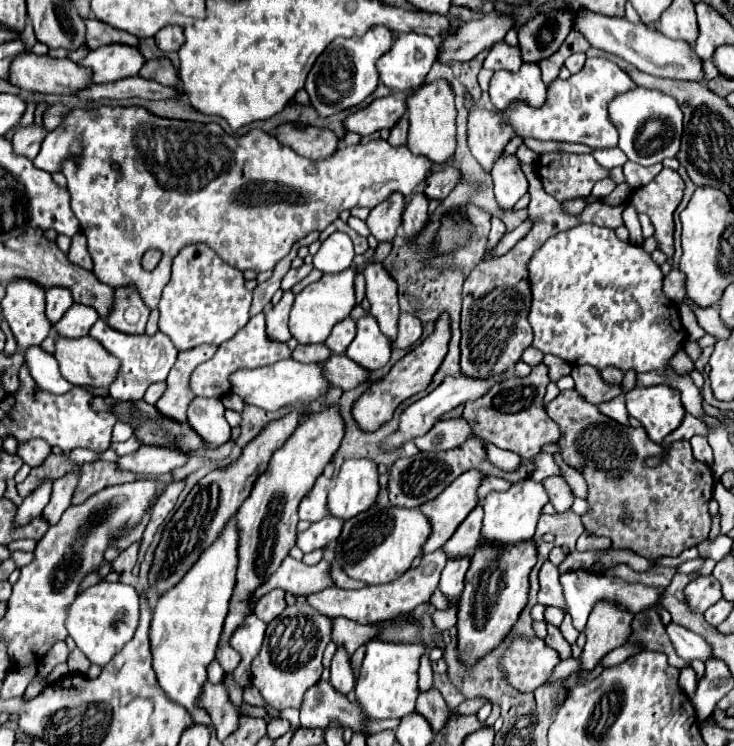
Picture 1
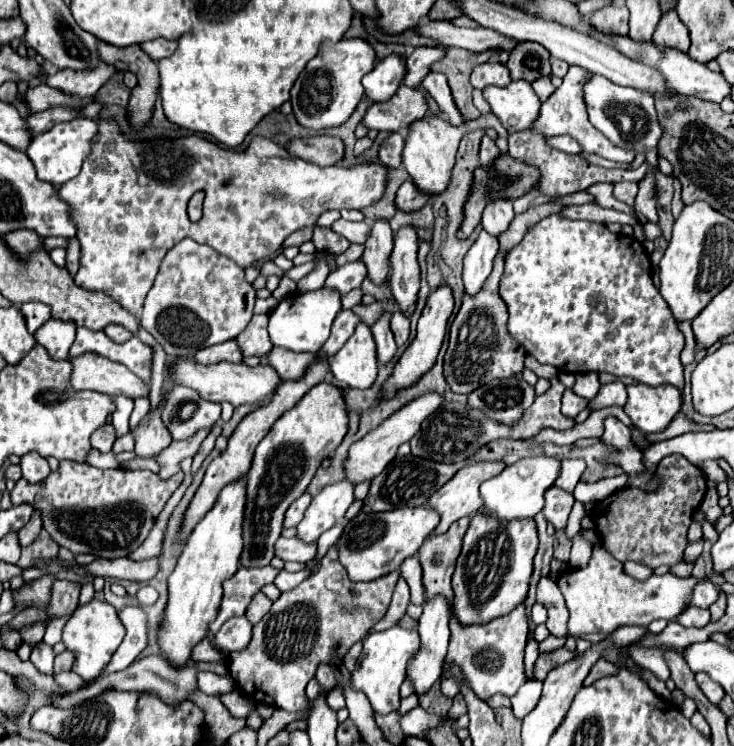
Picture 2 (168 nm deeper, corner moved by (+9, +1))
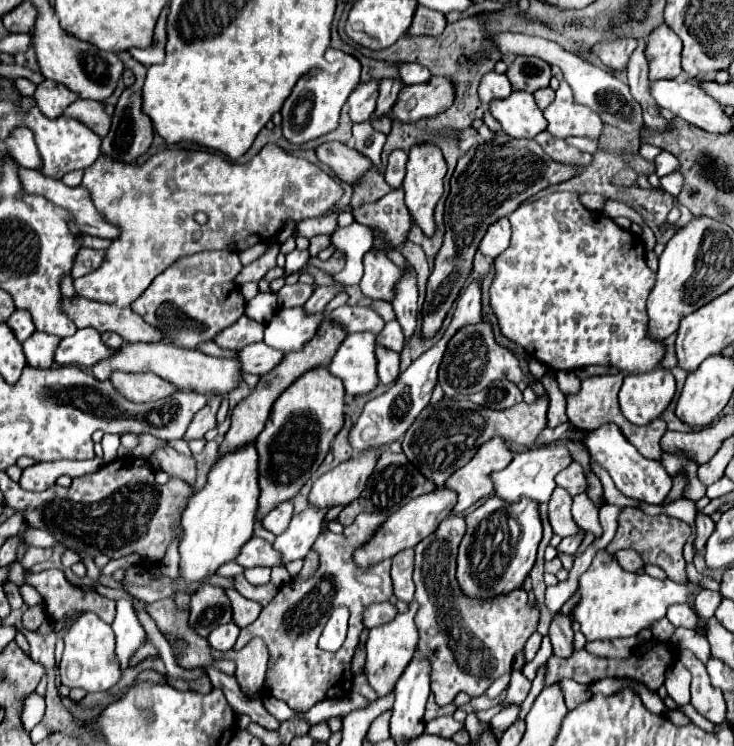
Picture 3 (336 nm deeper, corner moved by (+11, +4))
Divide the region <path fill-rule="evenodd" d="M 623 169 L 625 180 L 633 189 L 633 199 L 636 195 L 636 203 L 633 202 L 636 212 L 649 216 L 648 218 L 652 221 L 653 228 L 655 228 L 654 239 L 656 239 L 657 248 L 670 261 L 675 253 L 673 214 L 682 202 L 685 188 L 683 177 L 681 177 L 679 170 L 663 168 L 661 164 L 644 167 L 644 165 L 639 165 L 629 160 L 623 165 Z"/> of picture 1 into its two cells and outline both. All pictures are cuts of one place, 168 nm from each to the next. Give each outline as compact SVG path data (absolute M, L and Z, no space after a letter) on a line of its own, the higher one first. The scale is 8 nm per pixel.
M627 161L625 165L623 165L624 175L626 177L626 182L628 185L632 187L632 189L638 189L638 187L642 187L650 183L652 179L657 177L658 173L662 171L663 165L655 164L650 167L644 167L644 165L639 165L634 162Z
M662 168L655 179L638 189L633 189L633 202L636 212L647 214L655 228L654 239L657 248L668 260L674 256L673 214L681 204L685 183L679 170Z

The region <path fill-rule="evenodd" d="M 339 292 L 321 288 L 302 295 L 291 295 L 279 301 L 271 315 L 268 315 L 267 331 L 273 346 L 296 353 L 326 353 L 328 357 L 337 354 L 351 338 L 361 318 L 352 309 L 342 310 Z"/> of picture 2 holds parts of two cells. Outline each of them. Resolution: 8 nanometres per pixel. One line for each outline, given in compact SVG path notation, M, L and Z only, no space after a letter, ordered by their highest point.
M321 288L302 295L294 294L279 301L277 308L268 315L267 331L273 346L296 353L322 353L331 325L342 311L341 298L339 292Z
M352 309L342 310L337 314L333 325L331 325L330 335L325 341L323 352L331 356L337 354L351 338L358 324L362 323L361 318L352 312Z

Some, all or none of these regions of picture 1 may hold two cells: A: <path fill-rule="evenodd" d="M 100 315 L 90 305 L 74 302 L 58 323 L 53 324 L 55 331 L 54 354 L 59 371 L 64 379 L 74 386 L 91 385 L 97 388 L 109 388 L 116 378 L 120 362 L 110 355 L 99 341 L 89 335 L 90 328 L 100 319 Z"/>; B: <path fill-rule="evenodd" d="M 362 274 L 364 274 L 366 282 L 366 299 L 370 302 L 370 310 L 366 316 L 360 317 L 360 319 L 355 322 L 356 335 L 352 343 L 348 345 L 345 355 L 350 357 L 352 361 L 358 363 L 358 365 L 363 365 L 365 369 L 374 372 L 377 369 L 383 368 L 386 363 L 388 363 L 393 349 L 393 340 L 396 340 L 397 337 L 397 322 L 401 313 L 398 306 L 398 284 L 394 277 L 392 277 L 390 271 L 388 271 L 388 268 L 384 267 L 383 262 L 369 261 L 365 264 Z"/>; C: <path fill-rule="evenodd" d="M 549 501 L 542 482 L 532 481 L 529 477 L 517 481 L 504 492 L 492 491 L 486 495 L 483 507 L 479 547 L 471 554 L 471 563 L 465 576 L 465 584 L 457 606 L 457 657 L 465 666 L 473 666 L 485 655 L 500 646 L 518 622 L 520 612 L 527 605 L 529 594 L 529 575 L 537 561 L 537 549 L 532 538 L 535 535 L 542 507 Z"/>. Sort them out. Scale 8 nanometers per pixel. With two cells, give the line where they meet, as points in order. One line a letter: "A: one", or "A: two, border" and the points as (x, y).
A: two, border (55, 332), (57, 331), (63, 336), (70, 337), (88, 334)
B: two, border (368, 312), (375, 318), (379, 328), (392, 340)
C: two, border (531, 540), (512, 544), (505, 549), (490, 544), (479, 544)

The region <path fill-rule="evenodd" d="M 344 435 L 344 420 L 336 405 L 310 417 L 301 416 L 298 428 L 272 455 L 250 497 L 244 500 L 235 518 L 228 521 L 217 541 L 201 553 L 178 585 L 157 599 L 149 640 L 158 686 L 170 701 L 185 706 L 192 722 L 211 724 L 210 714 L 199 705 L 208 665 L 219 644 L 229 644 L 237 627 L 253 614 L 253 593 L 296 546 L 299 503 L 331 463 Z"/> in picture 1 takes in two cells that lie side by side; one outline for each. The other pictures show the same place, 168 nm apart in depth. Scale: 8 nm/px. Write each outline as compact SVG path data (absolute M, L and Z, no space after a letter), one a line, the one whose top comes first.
M336 405L310 417L301 416L298 428L272 455L266 471L256 481L250 497L235 513L238 533L238 567L236 584L229 601L229 610L222 629L221 644L229 644L237 627L253 614L253 593L270 579L282 561L296 546L299 522L297 514L302 498L312 490L314 482L340 447L345 435L344 420Z
M233 518L178 585L157 599L151 617L149 640L158 686L170 701L185 706L192 722L200 724L211 724L210 714L199 705L199 701L207 683L208 665L215 658L220 644L236 584L237 545L237 523Z

